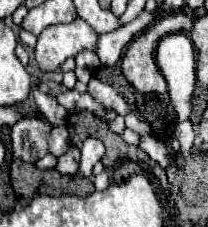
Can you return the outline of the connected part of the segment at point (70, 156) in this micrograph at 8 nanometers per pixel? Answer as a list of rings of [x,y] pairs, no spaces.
[[[69,147],[67,153],[57,157],[55,169],[59,173],[63,173],[63,175],[75,175],[77,173],[77,161],[79,161],[79,149],[77,147]]]

